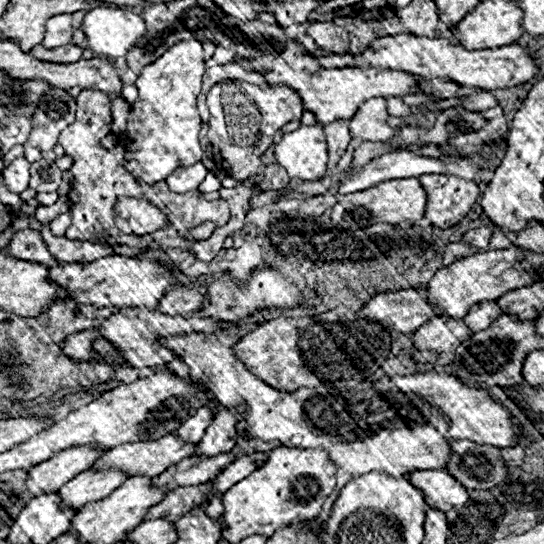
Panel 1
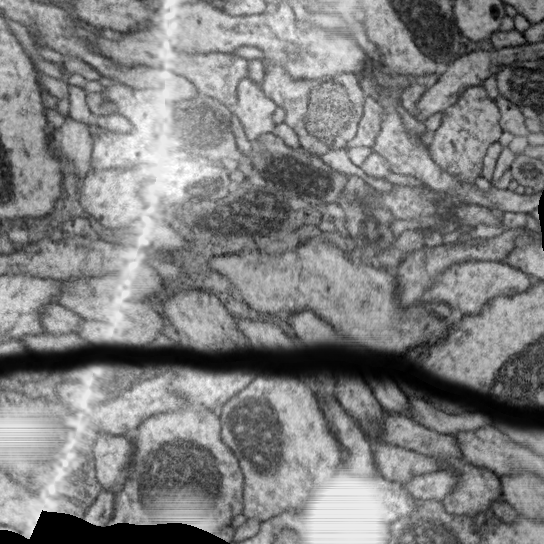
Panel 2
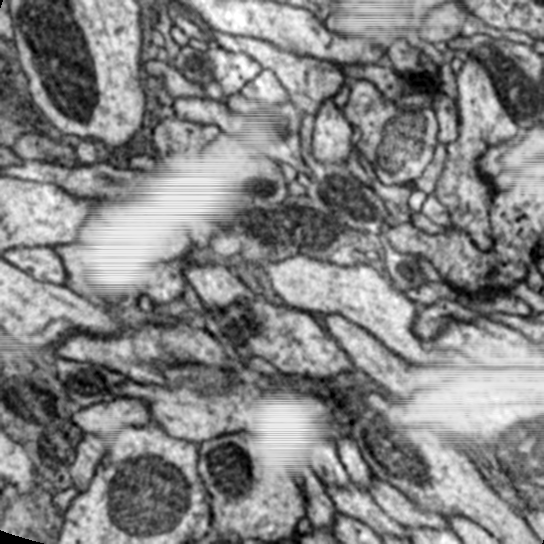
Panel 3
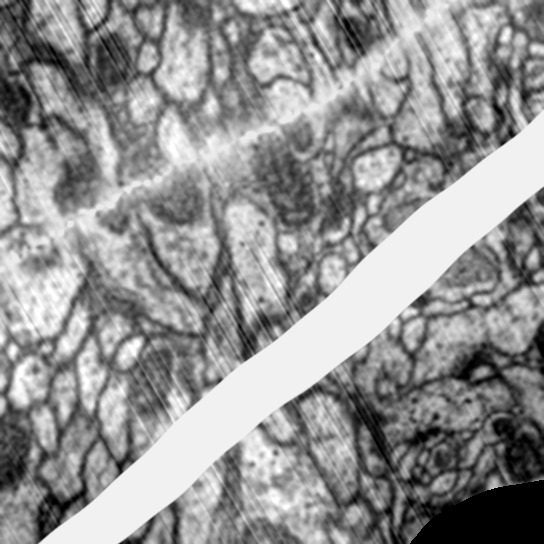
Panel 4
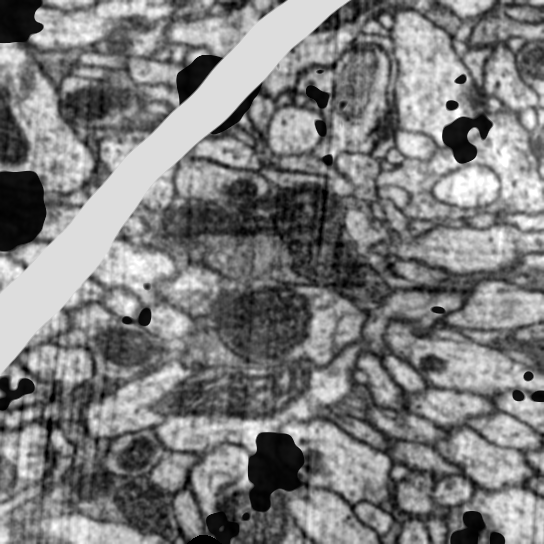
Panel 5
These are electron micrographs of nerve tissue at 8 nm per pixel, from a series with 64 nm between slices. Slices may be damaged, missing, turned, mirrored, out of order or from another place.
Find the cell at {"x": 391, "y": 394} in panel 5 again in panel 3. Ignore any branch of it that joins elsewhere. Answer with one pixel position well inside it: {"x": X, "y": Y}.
{"x": 323, "y": 454}

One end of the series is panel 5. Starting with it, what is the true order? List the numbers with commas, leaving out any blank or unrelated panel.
5, 1, 4, 3, 2

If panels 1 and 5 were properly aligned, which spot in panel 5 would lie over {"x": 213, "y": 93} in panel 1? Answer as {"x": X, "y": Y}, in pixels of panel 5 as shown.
{"x": 380, "y": 60}

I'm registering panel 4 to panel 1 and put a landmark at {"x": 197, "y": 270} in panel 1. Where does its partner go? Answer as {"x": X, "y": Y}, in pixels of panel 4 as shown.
{"x": 285, "y": 301}

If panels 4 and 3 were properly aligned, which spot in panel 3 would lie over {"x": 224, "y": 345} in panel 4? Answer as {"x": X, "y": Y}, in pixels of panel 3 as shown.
{"x": 394, "y": 366}

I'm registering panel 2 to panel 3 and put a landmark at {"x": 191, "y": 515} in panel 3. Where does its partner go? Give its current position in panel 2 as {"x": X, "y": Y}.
{"x": 225, "y": 491}

